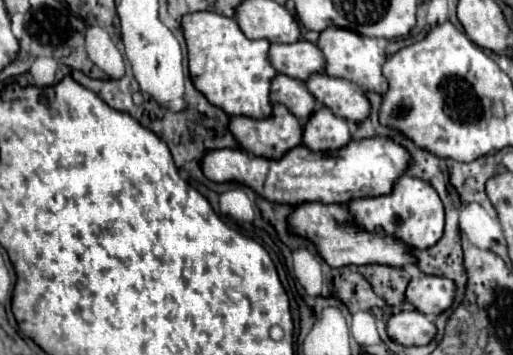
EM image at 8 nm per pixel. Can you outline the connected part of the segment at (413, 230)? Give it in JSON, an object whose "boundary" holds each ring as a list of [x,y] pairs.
{"boundary":[[[402,175],[388,195],[352,199],[346,203],[346,207],[352,215],[352,223],[360,231],[374,233],[376,229],[382,229],[386,235],[404,241],[404,245],[412,249],[428,249],[444,233],[444,205],[440,203],[440,197],[430,183],[410,175]]]}

